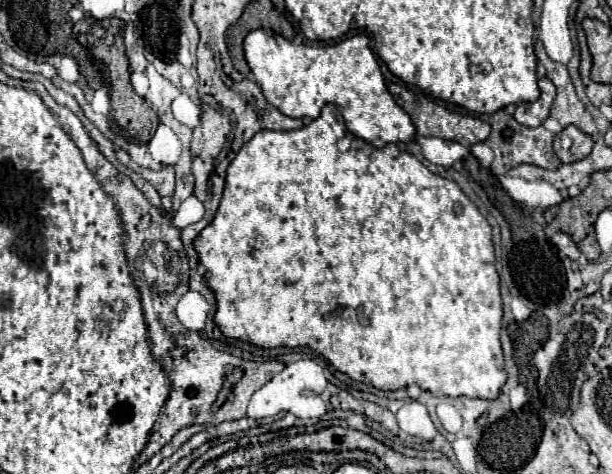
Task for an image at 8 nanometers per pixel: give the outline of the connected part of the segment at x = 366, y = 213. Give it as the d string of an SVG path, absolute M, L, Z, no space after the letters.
M332 104L324 106L320 116L300 130L260 130L240 148L226 170L226 186L218 212L214 220L198 234L194 250L198 252L200 264L206 268L206 284L216 294L214 322L228 338L252 342L260 348L308 346L352 380L372 384L386 392L418 384L422 390L428 390L438 398L466 396L494 400L508 378L500 346L500 278L494 268L494 244L488 220L478 212L478 208L468 200L456 182L432 174L416 156L398 144L376 148L350 134L340 110Z

